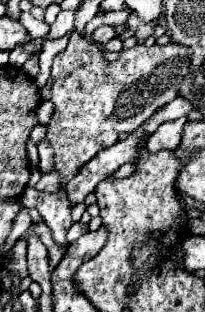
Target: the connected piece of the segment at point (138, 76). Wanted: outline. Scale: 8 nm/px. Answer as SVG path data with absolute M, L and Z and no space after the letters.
M75 31L67 47L53 59L53 97L55 113L47 123L47 139L55 151L53 171L41 175L35 189L55 193L77 171L91 161L101 149L111 147L121 131L133 133L145 119L149 119L159 107L177 97L177 85L189 73L187 47L169 43L165 47L137 45L123 49L119 59L109 63L101 57L101 51L81 39Z

